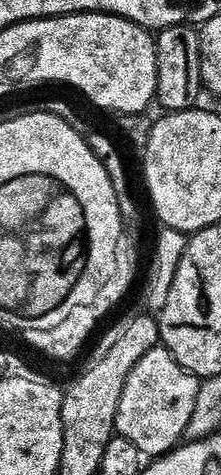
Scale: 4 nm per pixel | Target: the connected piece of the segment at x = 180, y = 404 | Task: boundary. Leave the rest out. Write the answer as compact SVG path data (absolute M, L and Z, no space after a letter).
M157 346L126 378L126 390L122 390L122 402L118 406L117 433L133 444L141 457L167 456L184 440L200 388L201 381L187 372L168 348Z

